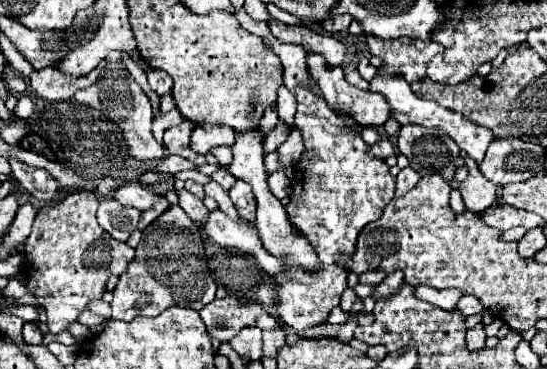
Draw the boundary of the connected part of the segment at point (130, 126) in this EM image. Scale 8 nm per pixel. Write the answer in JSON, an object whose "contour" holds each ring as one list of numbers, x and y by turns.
{"contour":[[107,63,107,67,101,71,99,79,91,87,75,93,75,101,101,111,107,119,111,119,115,125,119,125,123,129,129,151,137,161,159,161,165,157,165,147,159,145,151,133,151,121,153,121,151,103,149,103,147,95,143,93,143,89,129,75,125,65]]}

